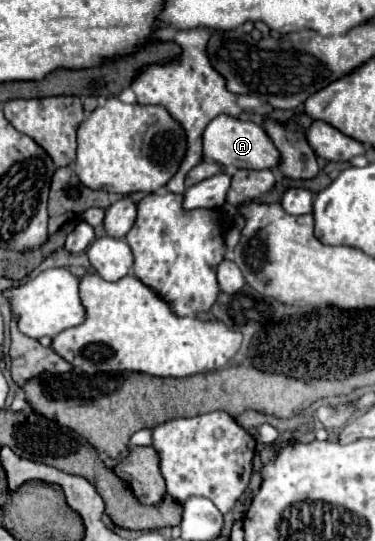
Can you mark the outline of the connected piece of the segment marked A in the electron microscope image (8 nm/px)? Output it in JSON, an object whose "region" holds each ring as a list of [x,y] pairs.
{"region":[[[219,115],[207,125],[203,133],[203,153],[205,157],[221,163],[225,169],[275,169],[281,165],[281,153],[263,127],[229,115]]]}

